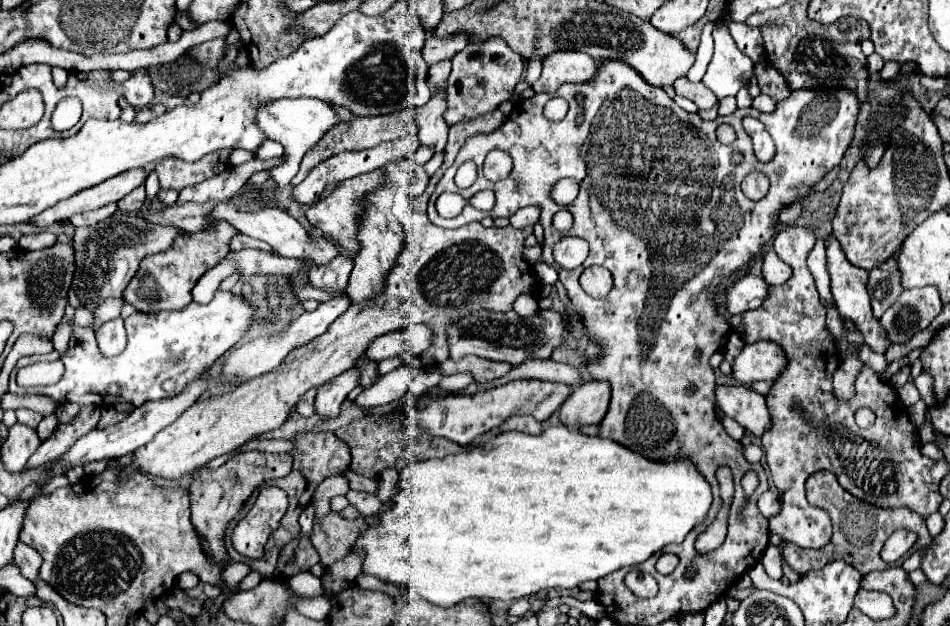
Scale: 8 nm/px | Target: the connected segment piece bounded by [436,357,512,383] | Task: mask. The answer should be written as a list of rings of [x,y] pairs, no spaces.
[[[462,357],[460,361],[442,361],[436,365],[436,369],[442,369],[442,375],[454,375],[454,373],[470,373],[476,383],[486,383],[504,377],[512,367],[508,363],[496,363],[480,357]]]

